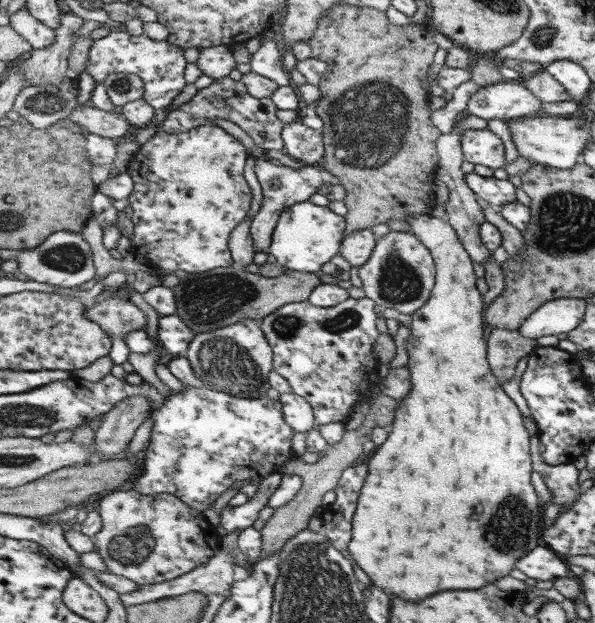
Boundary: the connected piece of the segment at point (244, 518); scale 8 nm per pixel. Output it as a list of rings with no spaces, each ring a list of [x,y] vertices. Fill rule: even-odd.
[[[282,472],[270,475],[261,482],[261,487],[256,497],[248,499],[243,505],[226,505],[220,513],[221,526],[228,532],[234,532],[236,528],[244,530],[252,527],[260,518],[260,510],[268,506],[270,496],[274,494],[274,490],[278,490],[281,482]]]

